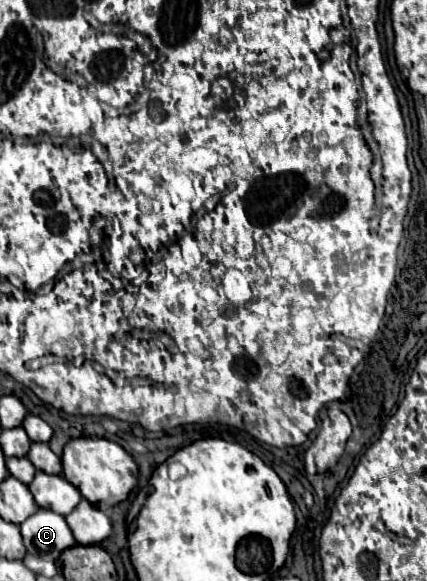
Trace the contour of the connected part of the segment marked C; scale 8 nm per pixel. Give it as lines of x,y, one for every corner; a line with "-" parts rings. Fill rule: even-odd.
38,509
20,525
20,529
28,553
40,559
56,561
64,549
76,543
64,517
48,509

